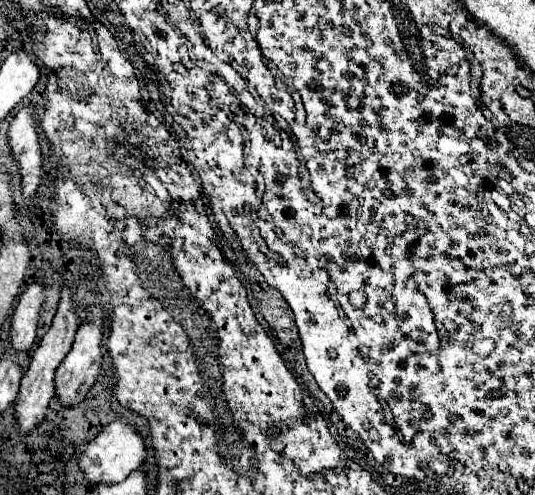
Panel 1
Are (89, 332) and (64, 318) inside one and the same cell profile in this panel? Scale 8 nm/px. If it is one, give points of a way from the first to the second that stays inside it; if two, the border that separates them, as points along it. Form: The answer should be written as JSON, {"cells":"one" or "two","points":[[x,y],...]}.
{"cells":"two","points":[[55,397],[55,373],[63,359],[67,356],[67,353],[71,350],[75,335],[82,324]]}

